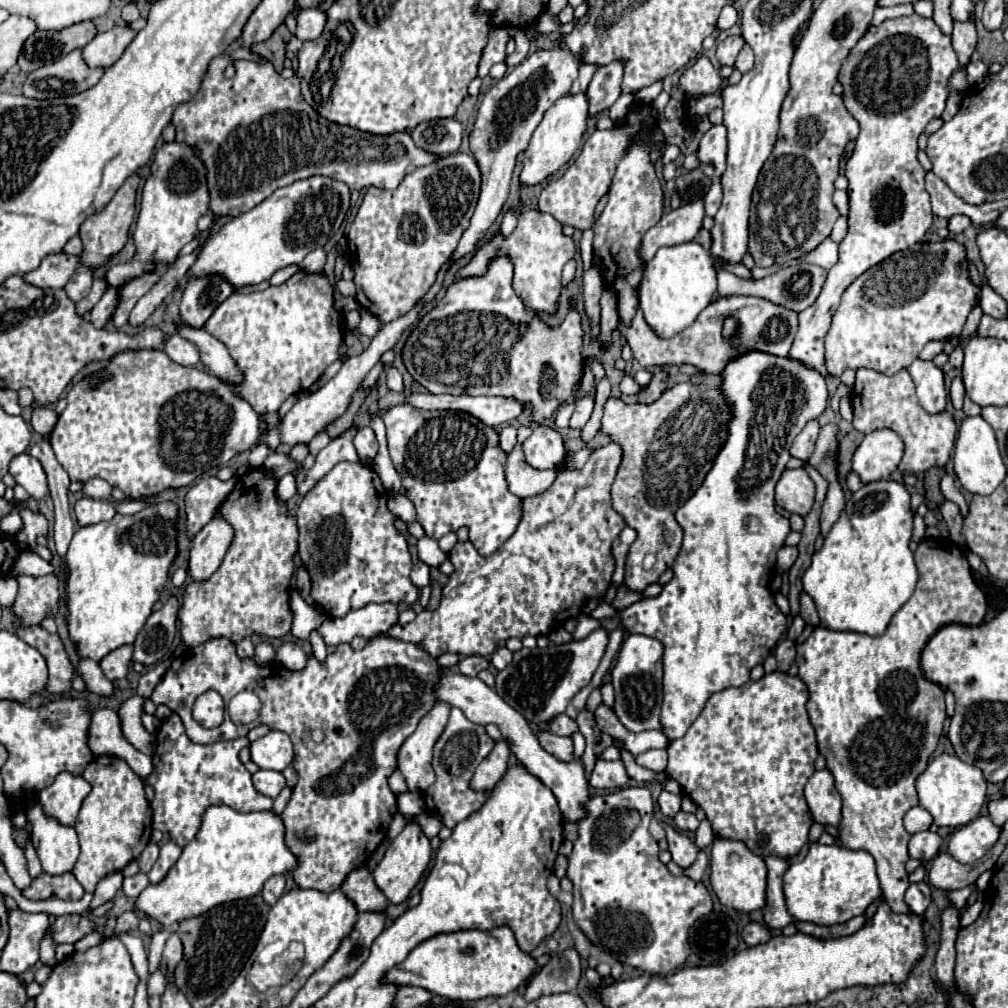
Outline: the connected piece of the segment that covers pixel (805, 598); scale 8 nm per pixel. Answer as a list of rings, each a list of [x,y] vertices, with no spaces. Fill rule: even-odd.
[[[802,594],[800,598],[800,616],[806,620],[808,626],[818,626],[820,620],[818,620],[818,612],[816,612],[816,606],[814,606],[814,600],[808,596],[808,594]]]

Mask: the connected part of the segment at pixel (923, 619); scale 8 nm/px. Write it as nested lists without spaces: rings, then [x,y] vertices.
[[[928,538],[914,550],[918,568],[918,586],[912,598],[894,614],[882,636],[834,632],[818,626],[810,638],[796,646],[798,678],[808,686],[808,714],[816,730],[818,750],[826,758],[828,770],[834,774],[836,790],[842,796],[842,820],[838,824],[840,844],[850,850],[870,852],[876,860],[882,896],[896,914],[910,914],[904,904],[904,892],[910,886],[904,864],[908,862],[910,834],[902,824],[902,816],[918,804],[914,780],[924,772],[932,752],[942,736],[946,718],[944,690],[926,680],[920,670],[920,652],[930,636],[946,624],[976,626],[986,614],[986,596],[976,586],[970,564],[958,546],[948,538]]]

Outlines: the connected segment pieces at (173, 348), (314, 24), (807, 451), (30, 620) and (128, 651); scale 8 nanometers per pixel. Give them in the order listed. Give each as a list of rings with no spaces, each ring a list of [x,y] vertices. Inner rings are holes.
[[[174,334],[174,336],[168,338],[168,342],[166,342],[166,346],[164,346],[164,352],[166,352],[174,362],[178,362],[178,364],[182,364],[182,366],[196,366],[196,364],[200,362],[200,352],[198,352],[198,348],[196,348],[192,342],[184,340],[180,334]]]
[[[306,8],[296,18],[296,36],[300,40],[316,40],[326,24],[326,14],[316,8]]]
[[[810,420],[804,430],[794,438],[792,446],[790,446],[790,454],[794,458],[800,458],[800,460],[808,460],[808,456],[814,452],[814,444],[816,444],[816,436],[818,436],[818,420]]]
[[[18,576],[18,596],[14,602],[14,612],[24,626],[40,624],[46,616],[52,616],[60,604],[60,582],[56,576]]]
[[[126,644],[126,646],[120,646],[120,648],[112,650],[110,654],[106,654],[100,660],[100,668],[108,680],[120,680],[126,676],[130,660],[132,660],[132,646]]]

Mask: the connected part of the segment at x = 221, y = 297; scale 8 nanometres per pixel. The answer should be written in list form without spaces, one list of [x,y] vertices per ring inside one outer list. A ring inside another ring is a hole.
[[[220,276],[190,280],[180,302],[180,322],[190,328],[202,328],[232,292],[232,286]]]

